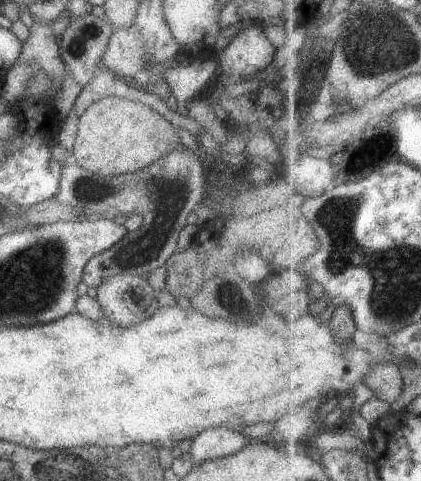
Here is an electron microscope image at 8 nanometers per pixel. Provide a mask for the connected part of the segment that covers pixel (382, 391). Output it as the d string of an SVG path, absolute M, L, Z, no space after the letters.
M394 362L376 364L372 372L364 376L362 383L369 386L371 395L390 403L398 400L404 390L404 377L400 367Z

